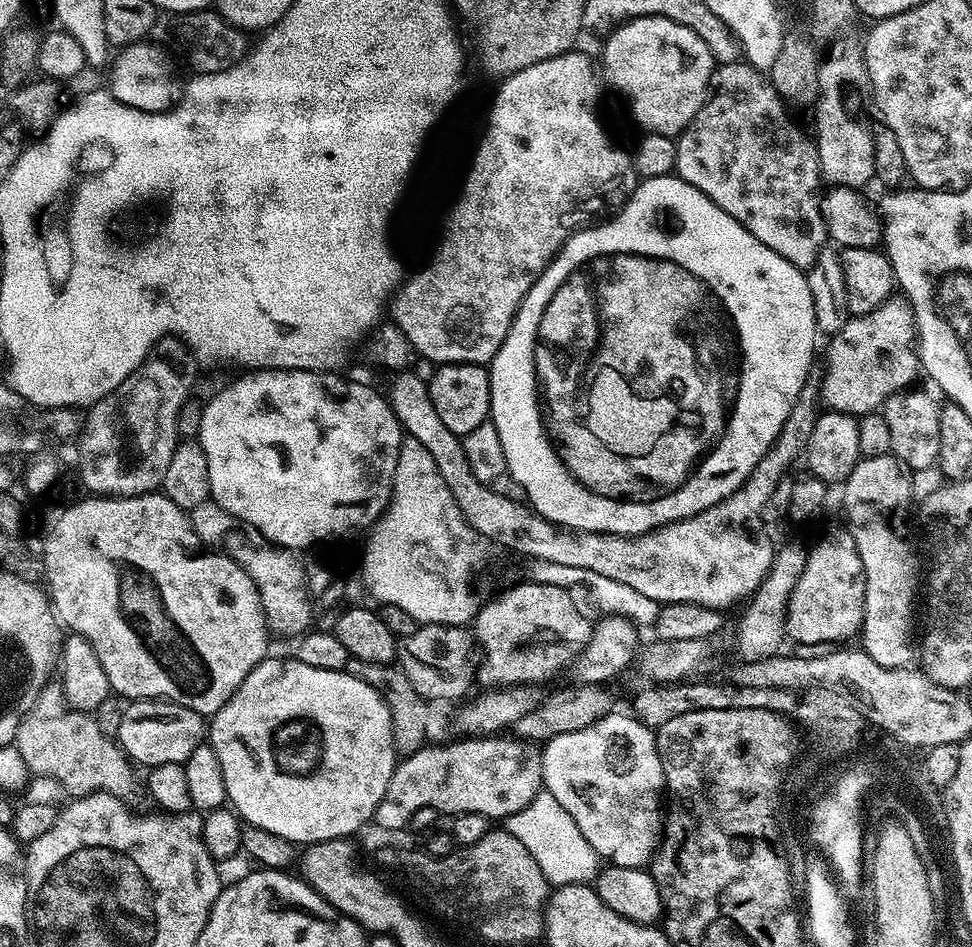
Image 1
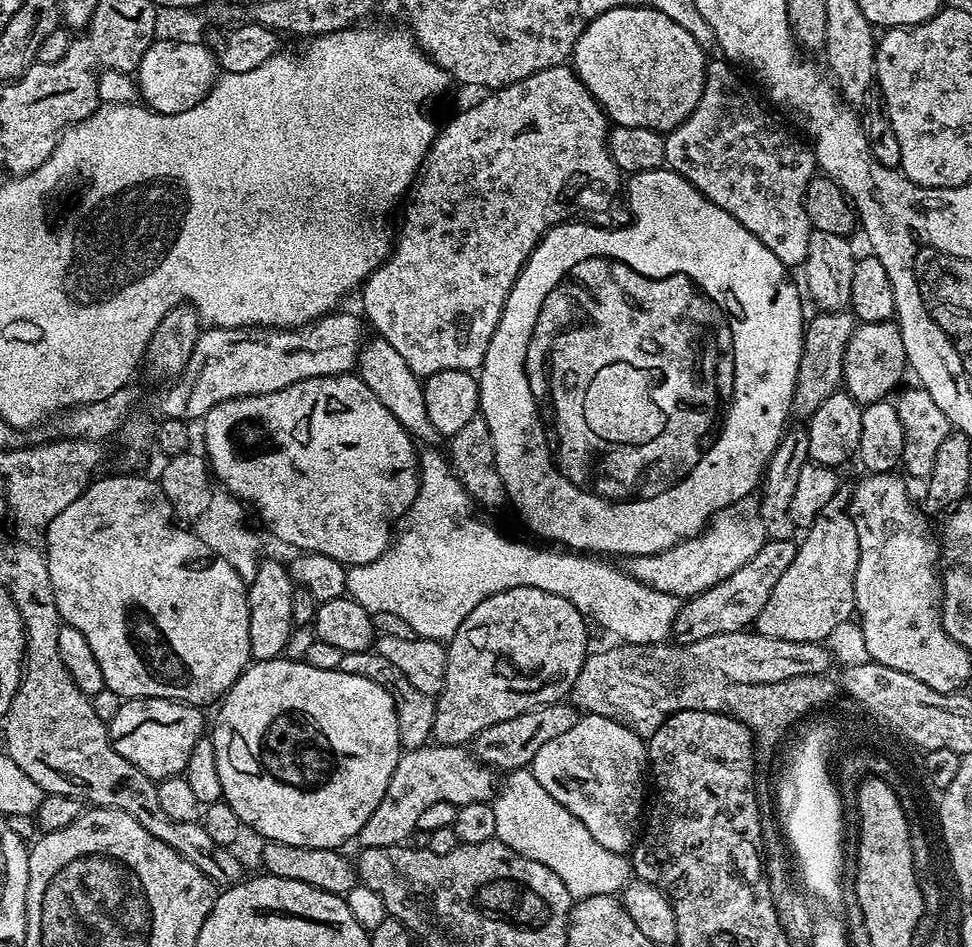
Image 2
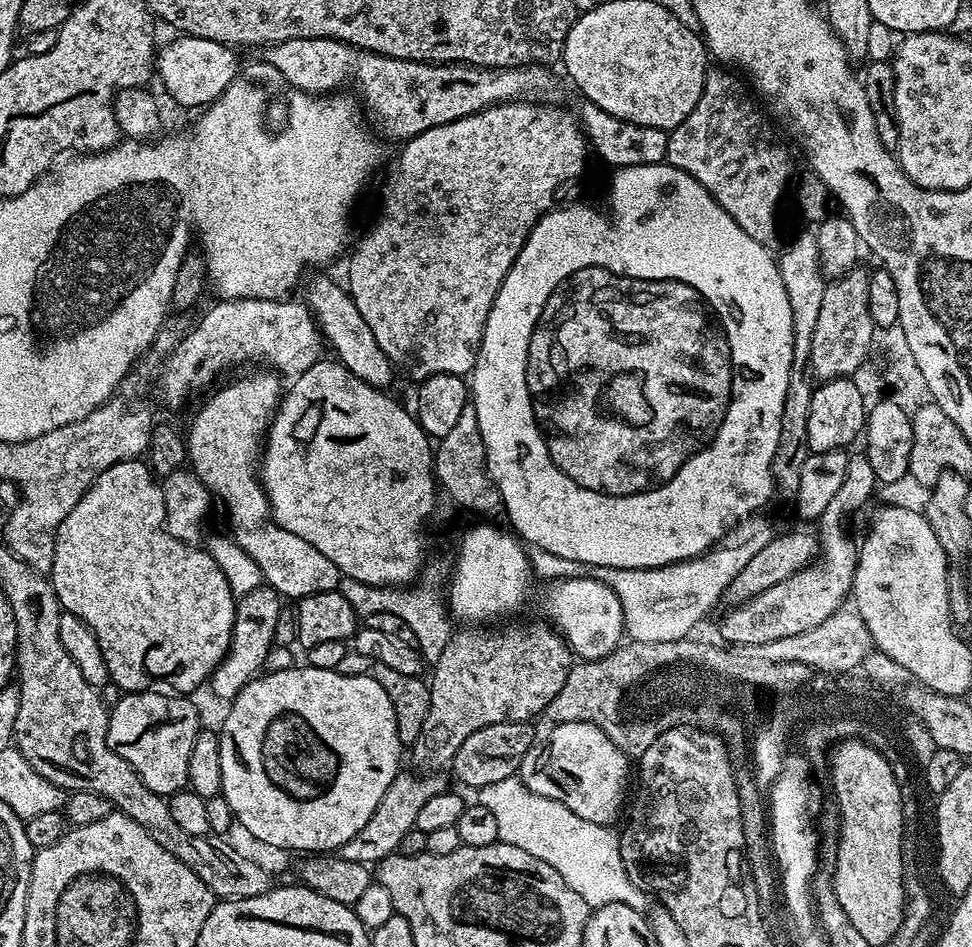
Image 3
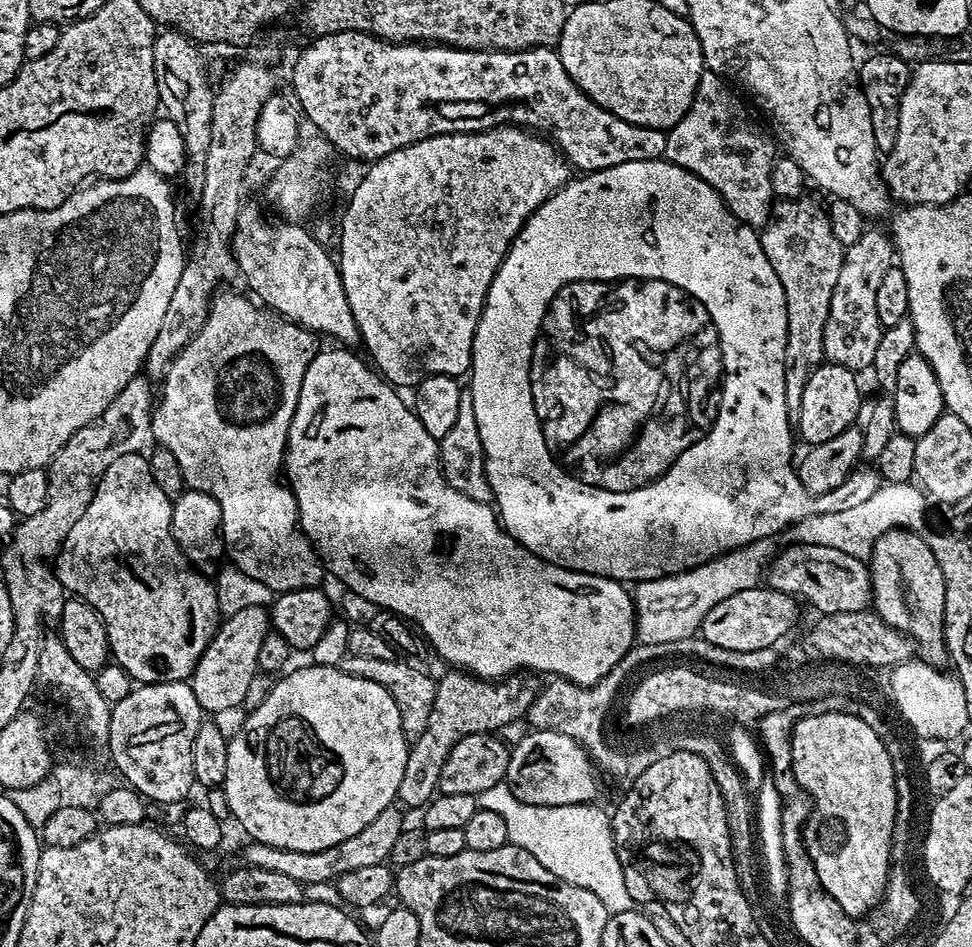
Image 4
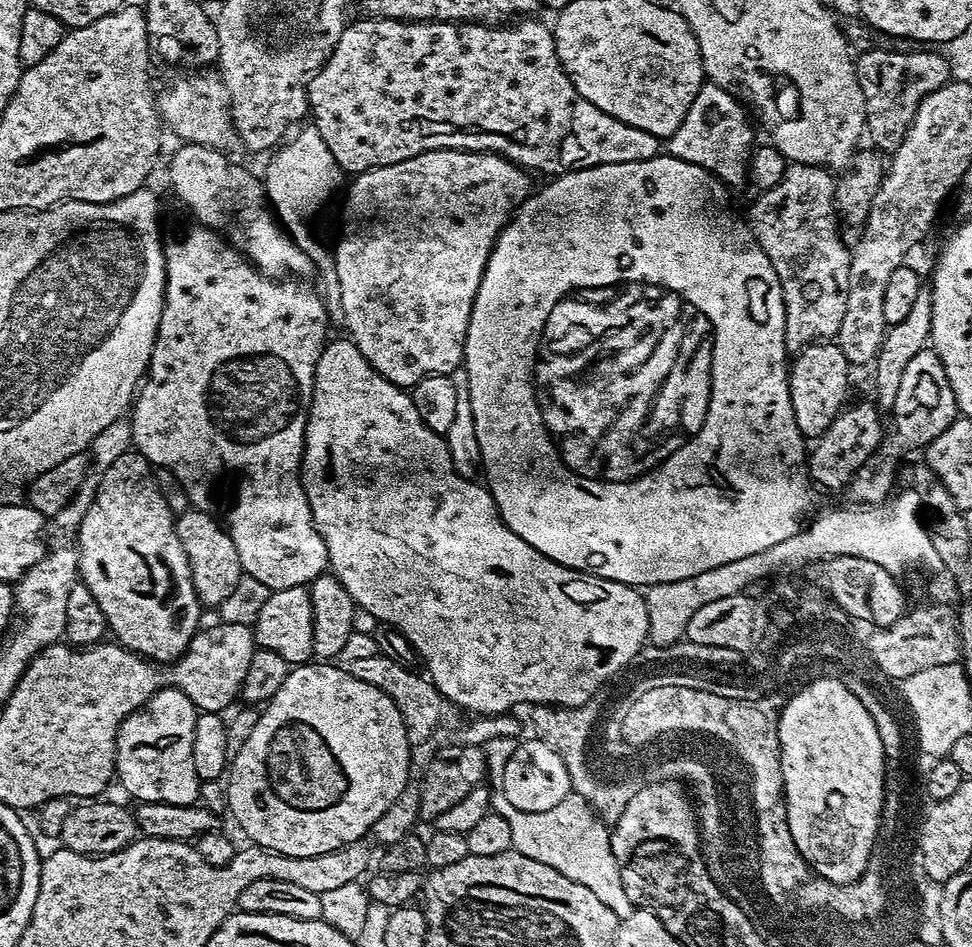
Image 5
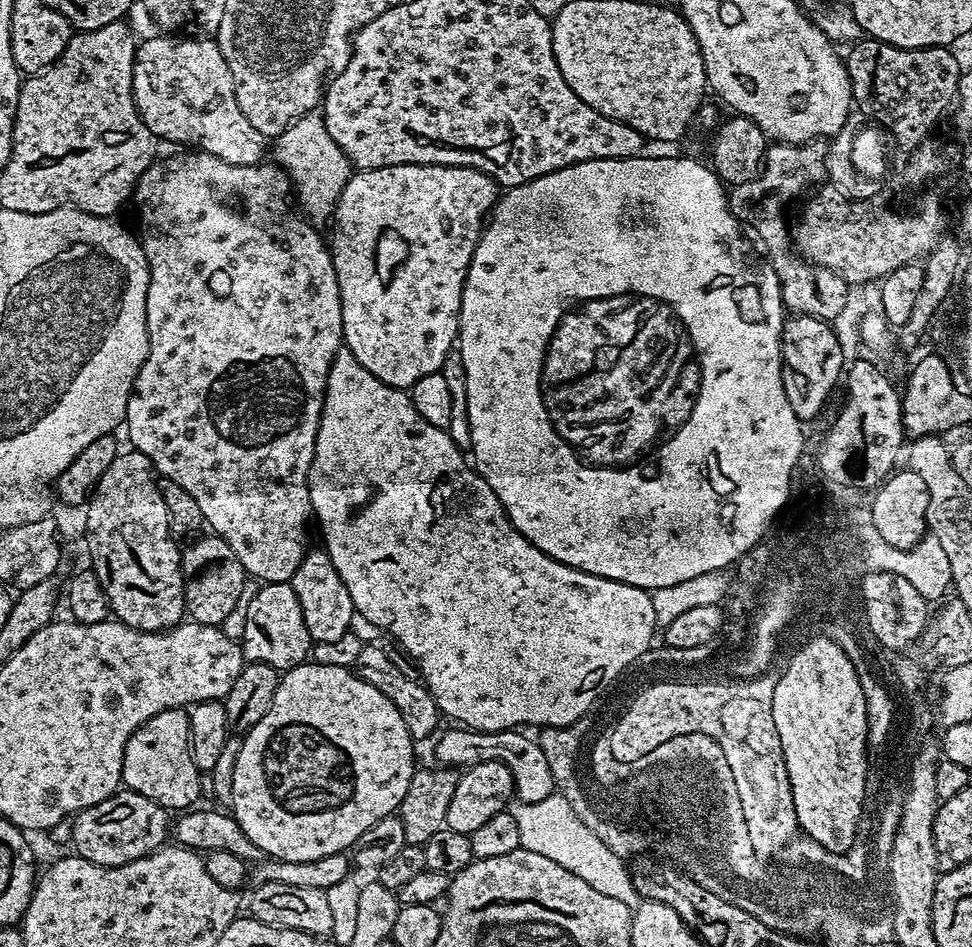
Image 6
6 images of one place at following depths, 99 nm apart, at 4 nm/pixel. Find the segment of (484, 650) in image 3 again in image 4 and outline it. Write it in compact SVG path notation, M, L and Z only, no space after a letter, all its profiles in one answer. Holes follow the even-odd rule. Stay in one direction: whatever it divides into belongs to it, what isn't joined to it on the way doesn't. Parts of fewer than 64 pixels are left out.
M445 671L436 685L434 710L430 710L426 731L422 738L411 741L406 770L402 770L402 782L398 782L396 800L405 809L423 809L437 791L436 783L442 774L442 762L446 762L446 754L450 754L450 750L454 750L462 738L470 738L470 734L496 734L501 731L499 728L515 720L523 721L538 693L536 680L537 677L532 674L513 674L503 680L481 680L474 678L471 672Z

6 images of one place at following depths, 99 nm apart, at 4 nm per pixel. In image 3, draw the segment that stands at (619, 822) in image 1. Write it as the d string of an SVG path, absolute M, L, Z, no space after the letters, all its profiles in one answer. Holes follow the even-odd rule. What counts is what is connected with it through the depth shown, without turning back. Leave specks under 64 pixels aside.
M590 721L557 724L551 730L553 732L541 744L540 741L533 743L520 764L518 775L524 785L534 790L534 794L542 794L546 798L562 802L562 806L574 810L578 818L586 818L586 822L605 826L615 825L620 811L624 812L626 808L626 802L621 797L621 789L624 789L630 778L630 770L628 772L630 757L607 736L603 729Z

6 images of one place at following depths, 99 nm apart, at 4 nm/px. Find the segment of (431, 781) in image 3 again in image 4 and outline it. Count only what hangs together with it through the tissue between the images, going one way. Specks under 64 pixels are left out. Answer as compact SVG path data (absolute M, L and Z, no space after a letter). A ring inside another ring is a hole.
M396 806L382 810L382 814L378 814L378 818L374 818L374 822L370 822L370 826L362 826L362 830L358 830L358 834L354 834L354 838L346 838L346 842L342 842L338 846L330 846L326 850L318 850L317 852L272 848L269 844L252 842L249 843L249 848L244 852L243 863L253 868L278 870L278 874L286 874L289 878L294 878L305 886L324 884L327 880L329 883L335 881L336 877L342 875L343 872L358 870L362 866L385 863L398 834L406 827L403 814L405 815Z

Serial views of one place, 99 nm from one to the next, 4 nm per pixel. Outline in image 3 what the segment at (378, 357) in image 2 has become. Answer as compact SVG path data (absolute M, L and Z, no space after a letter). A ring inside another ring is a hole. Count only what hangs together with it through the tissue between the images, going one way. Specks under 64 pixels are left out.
M320 276L308 284L308 297L306 303L312 309L312 315L316 317L317 325L327 343L336 350L335 359L346 365L350 371L362 382L370 386L384 390L389 386L394 373L392 359L384 353L382 346L378 344L378 338L374 338L374 330L366 323L366 318L358 314L358 306L352 300L343 283L335 284L328 276Z

